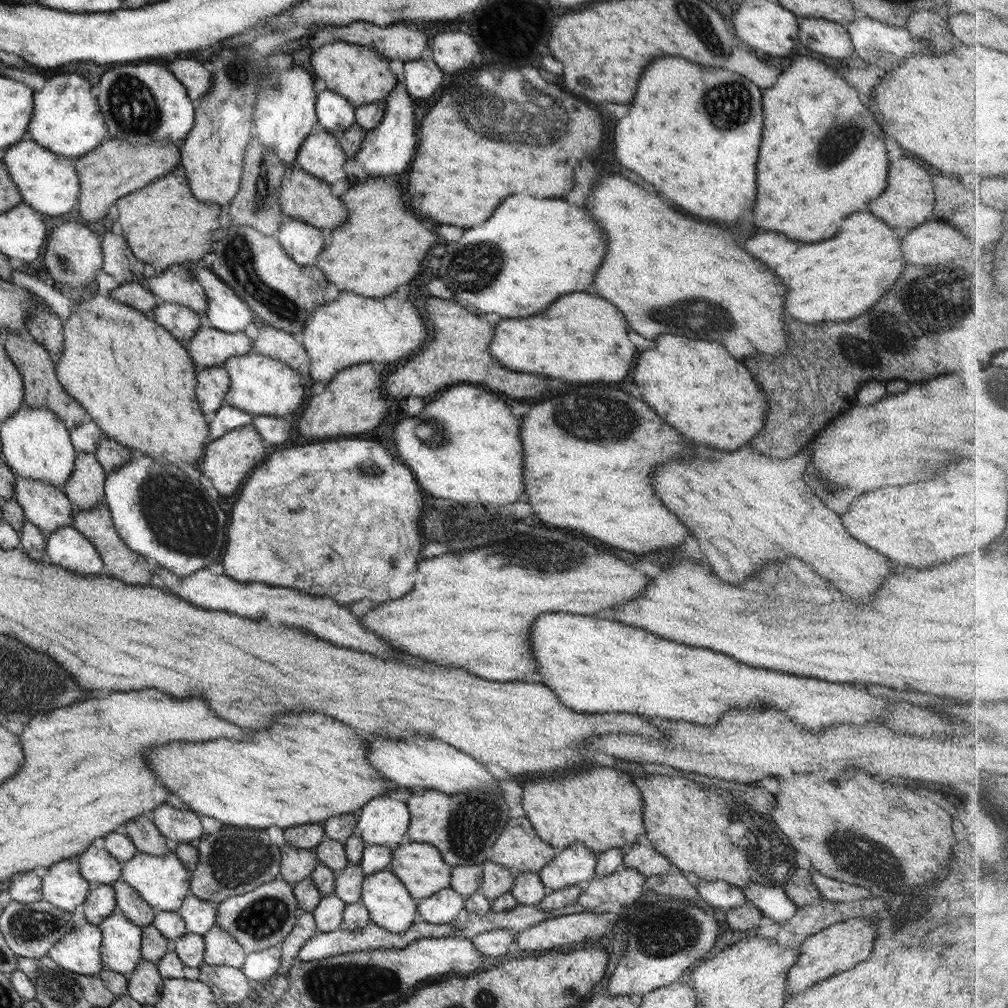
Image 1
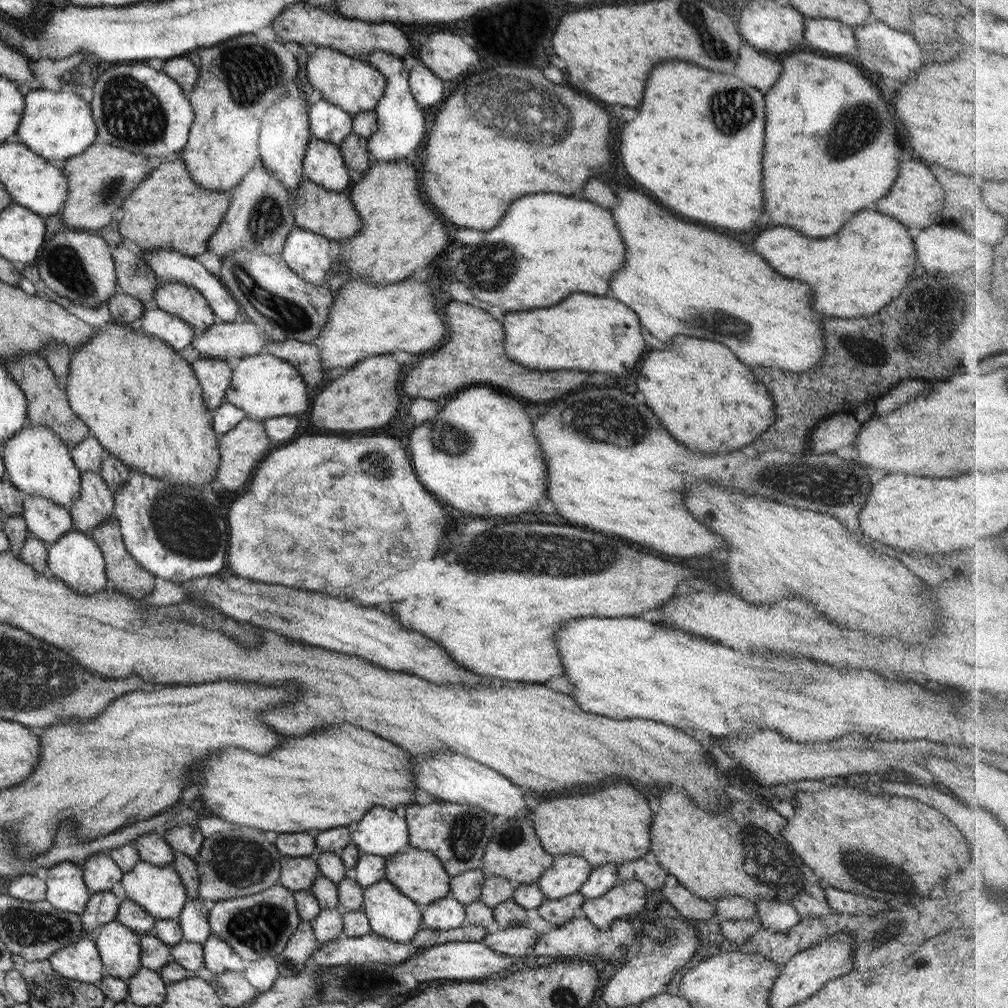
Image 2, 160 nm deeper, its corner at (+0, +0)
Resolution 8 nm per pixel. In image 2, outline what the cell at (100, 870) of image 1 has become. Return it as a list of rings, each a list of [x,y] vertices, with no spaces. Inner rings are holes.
[[[103,853],[93,854],[83,864],[83,878],[88,890],[94,892],[111,891],[120,882],[123,873],[113,860]]]

